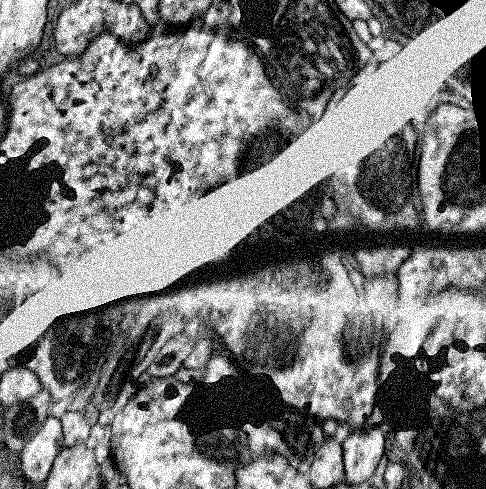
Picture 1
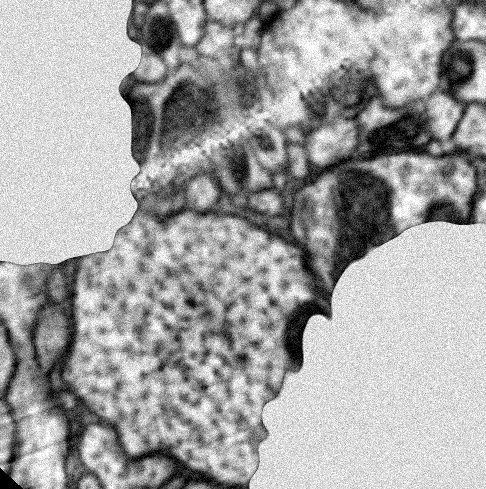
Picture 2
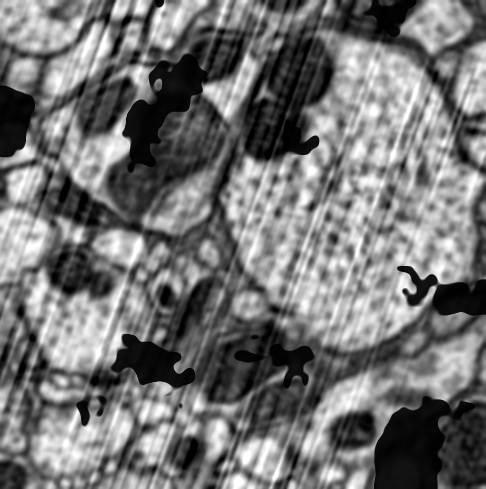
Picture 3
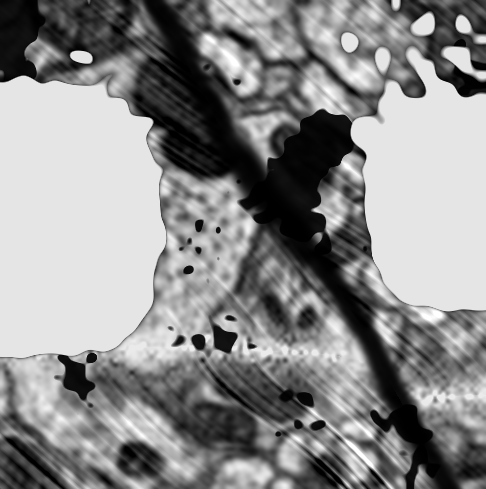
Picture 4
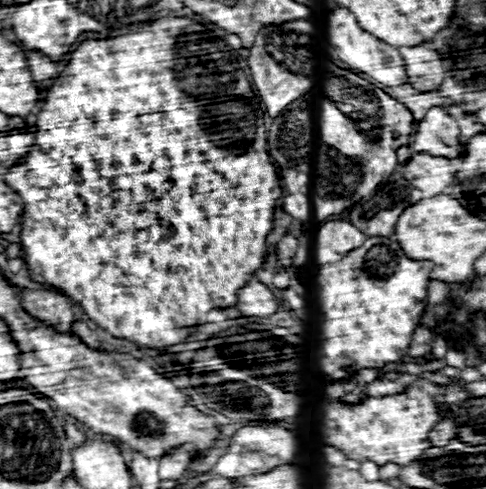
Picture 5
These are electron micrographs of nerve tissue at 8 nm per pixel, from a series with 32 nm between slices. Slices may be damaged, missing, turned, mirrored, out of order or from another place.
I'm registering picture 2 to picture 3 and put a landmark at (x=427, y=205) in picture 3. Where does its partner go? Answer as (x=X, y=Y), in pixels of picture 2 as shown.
(x=149, y=394)

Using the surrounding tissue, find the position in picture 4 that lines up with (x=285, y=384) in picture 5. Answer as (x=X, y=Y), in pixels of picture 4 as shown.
(x=268, y=410)

